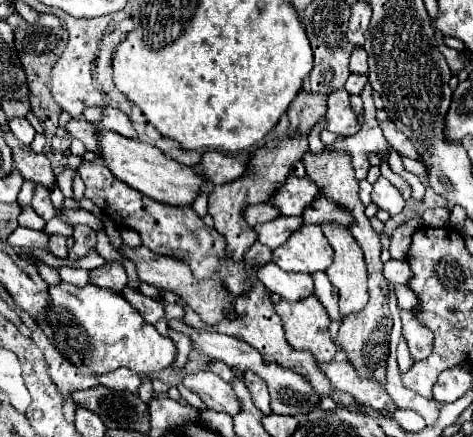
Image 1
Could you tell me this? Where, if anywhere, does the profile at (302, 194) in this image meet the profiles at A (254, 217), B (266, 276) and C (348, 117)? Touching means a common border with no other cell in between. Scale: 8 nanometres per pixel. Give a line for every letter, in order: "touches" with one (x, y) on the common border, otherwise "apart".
A: touches (276, 207)
B: apart
C: apart

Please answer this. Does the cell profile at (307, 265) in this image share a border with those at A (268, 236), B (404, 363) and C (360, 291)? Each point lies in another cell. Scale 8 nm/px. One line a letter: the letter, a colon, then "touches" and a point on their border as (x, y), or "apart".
A: touches (288, 238)
B: apart
C: touches (330, 245)

